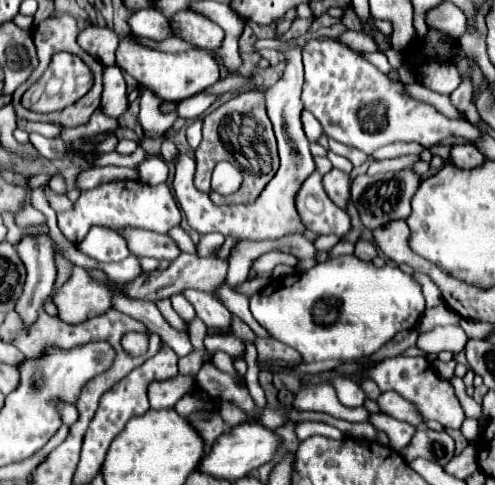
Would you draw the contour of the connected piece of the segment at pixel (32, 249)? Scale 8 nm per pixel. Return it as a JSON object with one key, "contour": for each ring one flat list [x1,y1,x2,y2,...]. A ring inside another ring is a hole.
{"contour":[[24,237,16,247,28,271,24,293,16,303,16,311,20,313,26,325,32,325,36,321,42,301,50,295,54,285,56,265,54,265,54,249,50,247,52,247,50,237,38,237,38,239]]}

